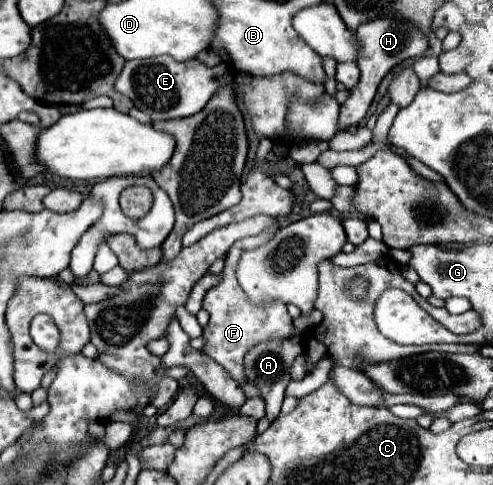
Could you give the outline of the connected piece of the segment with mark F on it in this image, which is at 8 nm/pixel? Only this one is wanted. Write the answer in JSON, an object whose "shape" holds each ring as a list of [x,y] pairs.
{"shape":[[[271,227],[267,231],[263,231],[257,237],[245,237],[241,241],[237,241],[229,251],[227,251],[227,259],[225,259],[225,269],[223,269],[223,281],[209,289],[205,299],[203,299],[203,309],[209,311],[211,319],[207,323],[207,327],[203,329],[203,353],[209,355],[211,359],[215,359],[219,365],[223,365],[227,369],[227,373],[241,385],[243,393],[247,399],[251,397],[261,397],[257,385],[251,385],[251,381],[247,381],[245,373],[243,373],[243,359],[247,355],[247,351],[251,351],[255,345],[263,343],[263,341],[271,341],[271,339],[289,339],[291,337],[291,317],[287,313],[287,307],[281,303],[273,303],[267,307],[257,307],[253,305],[247,295],[241,291],[237,279],[235,279],[235,269],[237,269],[237,261],[241,257],[243,251],[259,247],[263,243],[267,243],[273,233],[277,231],[277,227]]]}

